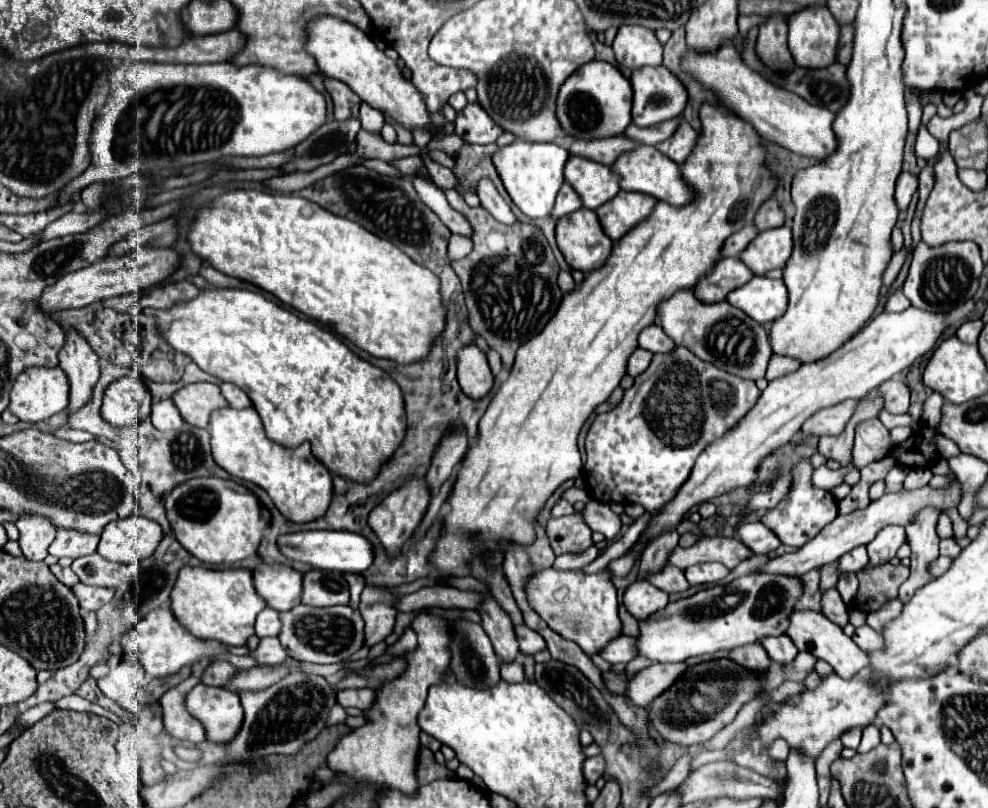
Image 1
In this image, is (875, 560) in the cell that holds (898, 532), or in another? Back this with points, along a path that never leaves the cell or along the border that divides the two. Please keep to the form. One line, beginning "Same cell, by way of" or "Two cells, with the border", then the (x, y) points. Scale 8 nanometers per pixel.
Same cell, by way of (889, 534), (871, 549), (873, 555)

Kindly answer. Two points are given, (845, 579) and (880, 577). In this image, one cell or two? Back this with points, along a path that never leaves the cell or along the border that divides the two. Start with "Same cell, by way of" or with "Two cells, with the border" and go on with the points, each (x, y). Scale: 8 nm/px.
Two cells, with the border (853, 606), (854, 599), (856, 598), (859, 589), (859, 579), (857, 576), (857, 572)

